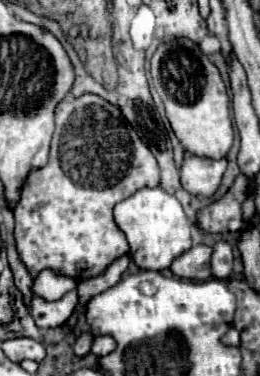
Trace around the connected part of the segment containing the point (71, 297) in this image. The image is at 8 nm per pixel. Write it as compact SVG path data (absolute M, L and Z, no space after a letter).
M76 290L68 292L64 298L58 302L46 302L38 296L32 298L32 318L38 324L38 328L48 330L48 328L57 328L63 326L72 314L72 310L78 304Z

